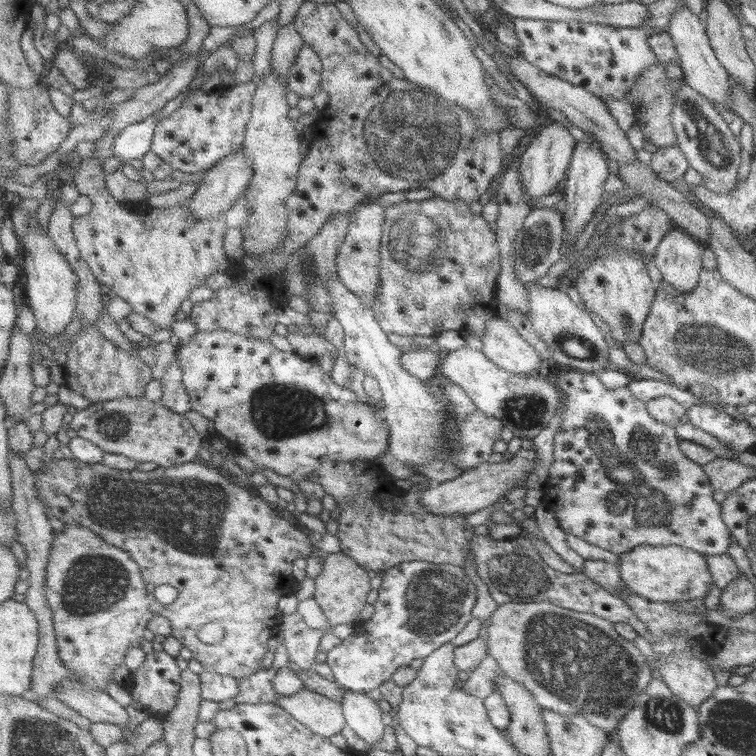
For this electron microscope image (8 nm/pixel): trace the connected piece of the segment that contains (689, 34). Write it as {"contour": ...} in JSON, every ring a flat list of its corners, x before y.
{"contour":[[687,2,682,7,678,7,676,13,672,13,668,24,670,36,676,45,679,54,679,62,684,72,684,81,701,96,705,96,713,105,720,104,724,108,729,108,729,98,731,98,730,86,732,84,728,78,728,72,722,68,720,61,716,58,714,49,710,44,707,29,702,25,699,16,690,12]]}

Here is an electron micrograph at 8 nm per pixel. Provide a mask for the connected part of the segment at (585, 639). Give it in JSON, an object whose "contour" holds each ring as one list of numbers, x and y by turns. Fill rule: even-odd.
{"contour":[[515,602,504,603,497,605,496,610,489,616,490,625,488,627,487,652,496,660,497,665,503,670,503,674,510,677,512,680,523,684,532,692,532,697,542,709,548,709,563,715,581,714,588,722,597,726,600,730,610,734,618,728,619,722,624,718,624,715,634,706,636,706,638,694,648,686,652,678,650,665,646,662,643,656,633,642,622,638,613,626,613,623,608,622,605,618,600,618,592,613,576,612,568,610,561,606,556,606,551,602]]}

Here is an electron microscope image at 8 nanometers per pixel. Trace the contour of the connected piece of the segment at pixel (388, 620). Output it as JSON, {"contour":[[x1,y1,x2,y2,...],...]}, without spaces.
{"contour":[[425,561,404,562,384,572,375,614,361,622,357,633,328,653,327,664,338,682,365,693,392,680,401,666,418,658,427,659,441,646,451,643,471,620,477,586,464,568]]}

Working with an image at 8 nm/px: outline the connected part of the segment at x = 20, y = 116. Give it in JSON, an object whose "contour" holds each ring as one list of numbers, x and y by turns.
{"contour":[[44,81,36,89,20,89,6,86,10,93,10,122,11,134,15,140,15,150,13,153,19,161,28,166,36,166,48,156,56,154,62,144,68,140,72,126,68,117,62,116,54,107,54,102,50,98,48,84]]}

